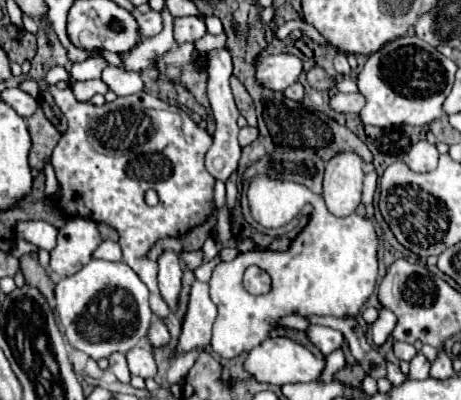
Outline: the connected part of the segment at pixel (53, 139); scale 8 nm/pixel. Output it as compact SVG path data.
M41 106L39 112L27 118L27 128L31 134L31 152L29 152L29 166L43 170L45 160L51 156L55 144L61 138L61 132L51 124L51 120L45 118Z

